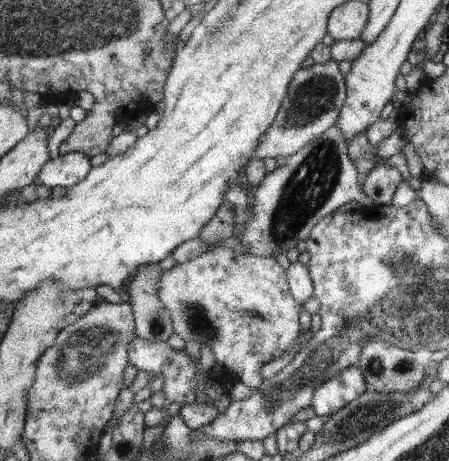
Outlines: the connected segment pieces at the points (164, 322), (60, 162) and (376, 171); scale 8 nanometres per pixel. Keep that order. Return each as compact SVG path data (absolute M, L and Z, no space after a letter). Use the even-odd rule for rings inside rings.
M159 263L144 264L133 275L125 289L135 308L138 335L156 342L168 342L176 332L174 318L166 304L158 298L164 268Z
M74 151L48 161L40 172L42 184L67 188L83 183L92 172L92 157L86 153Z
M380 158L374 168L370 169L363 184L363 192L370 197L376 205L392 204L392 197L400 182L405 178L396 169L384 163L385 159Z

